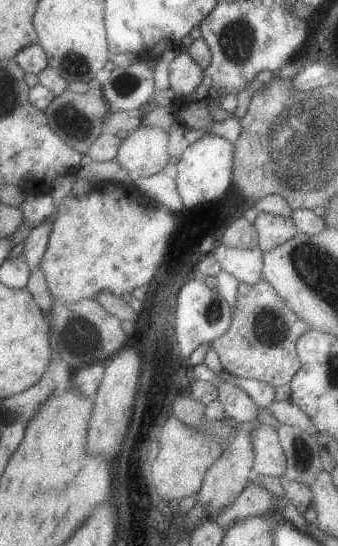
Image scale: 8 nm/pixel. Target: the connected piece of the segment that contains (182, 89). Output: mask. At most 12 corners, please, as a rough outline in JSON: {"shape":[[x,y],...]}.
{"shape":[[189,51],[171,64],[171,88],[193,94],[206,70]]}

